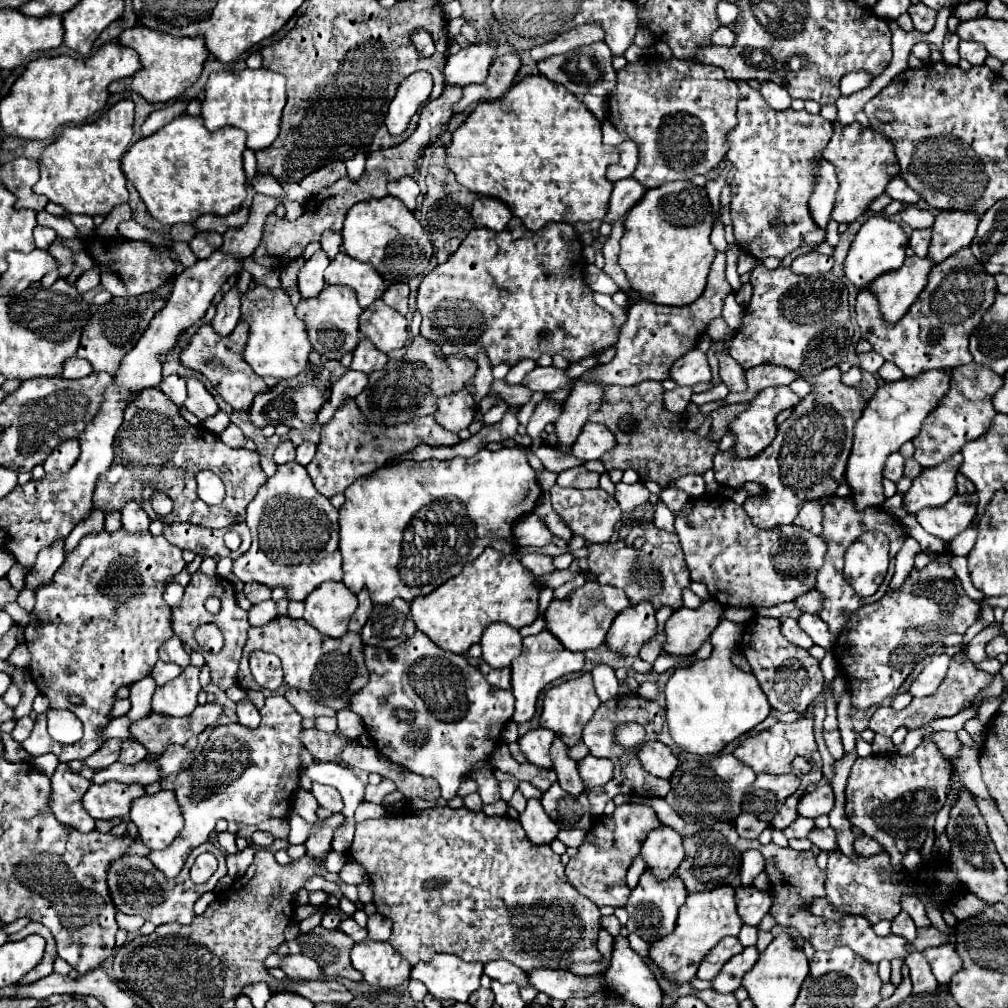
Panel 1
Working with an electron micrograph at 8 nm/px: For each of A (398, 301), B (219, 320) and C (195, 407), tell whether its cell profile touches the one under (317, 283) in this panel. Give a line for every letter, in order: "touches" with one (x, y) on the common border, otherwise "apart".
A: apart
B: apart
C: apart

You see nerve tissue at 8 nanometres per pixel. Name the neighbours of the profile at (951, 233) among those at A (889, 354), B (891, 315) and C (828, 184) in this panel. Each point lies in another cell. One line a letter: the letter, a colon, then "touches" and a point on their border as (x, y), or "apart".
A: touches (952, 254)
B: touches (931, 260)
C: apart

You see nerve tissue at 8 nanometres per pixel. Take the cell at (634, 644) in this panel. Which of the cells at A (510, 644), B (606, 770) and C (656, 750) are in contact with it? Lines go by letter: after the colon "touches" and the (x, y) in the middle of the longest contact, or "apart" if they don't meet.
A: apart
B: apart
C: apart

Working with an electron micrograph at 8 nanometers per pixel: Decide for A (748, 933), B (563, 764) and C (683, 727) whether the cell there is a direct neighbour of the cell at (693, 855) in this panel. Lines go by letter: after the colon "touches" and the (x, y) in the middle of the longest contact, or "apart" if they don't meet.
A: apart
B: apart
C: apart

